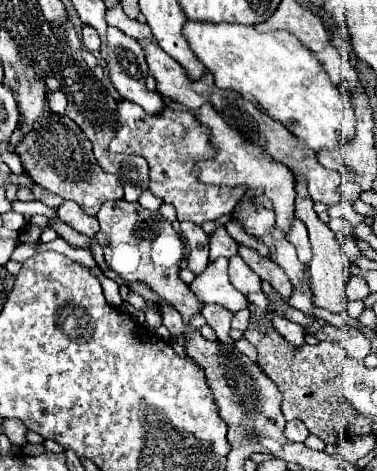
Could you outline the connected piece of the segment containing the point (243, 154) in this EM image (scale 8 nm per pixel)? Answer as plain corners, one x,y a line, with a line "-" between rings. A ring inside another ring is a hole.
165,99
165,105
173,111
189,111
201,125
205,125
211,131
211,145
215,147
215,155
207,161
197,161
199,167
199,181
209,183
209,185
229,185
229,187
247,187
247,189
261,189
263,195
271,201
273,213
277,215
275,227
287,237
295,219
295,177
293,173
283,165
273,161
269,155
265,155
257,147
247,147
245,139
231,129
225,119
215,111
213,105
205,103
197,113
181,105
179,101

